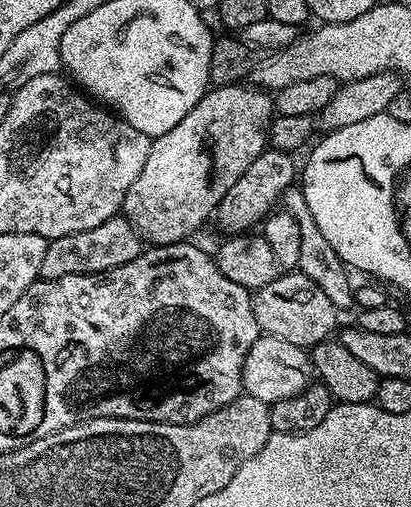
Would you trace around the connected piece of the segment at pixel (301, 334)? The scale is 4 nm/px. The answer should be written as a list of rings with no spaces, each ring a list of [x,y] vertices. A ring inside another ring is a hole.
[[[300,273],[278,274],[275,281],[252,292],[252,297],[258,328],[264,334],[291,341],[291,345],[312,349],[316,343],[322,343],[338,330],[339,308],[333,304],[331,297],[327,297],[327,293],[323,293],[323,289],[319,289],[319,285],[315,285],[315,281]]]

